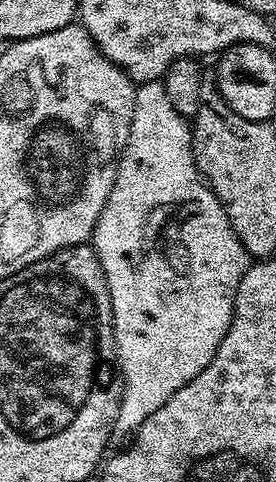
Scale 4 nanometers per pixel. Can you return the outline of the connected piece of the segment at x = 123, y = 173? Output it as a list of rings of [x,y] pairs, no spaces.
[[[149,80],[146,84],[138,84],[135,87],[132,126],[128,130],[126,143],[120,148],[116,178],[112,190],[108,194],[108,202],[104,202],[104,210],[100,210],[100,218],[94,227],[92,247],[94,253],[100,258],[100,266],[104,270],[104,278],[108,282],[108,294],[112,306],[114,345],[118,355],[122,390],[120,414],[116,414],[113,435],[113,439],[118,441],[124,439],[126,435],[127,439],[152,414],[156,414],[156,410],[160,410],[164,406],[164,402],[168,402],[168,398],[172,398],[172,394],[176,394],[176,390],[180,390],[180,386],[192,382],[196,378],[196,374],[200,374],[210,365],[234,317],[234,299],[240,278],[244,278],[244,274],[250,269],[252,263],[250,253],[244,250],[240,238],[236,238],[236,234],[228,222],[228,214],[222,209],[222,203],[215,198],[214,191],[203,183],[203,178],[198,173],[198,167],[194,161],[194,134],[191,121],[187,117],[176,114],[161,80]]]

